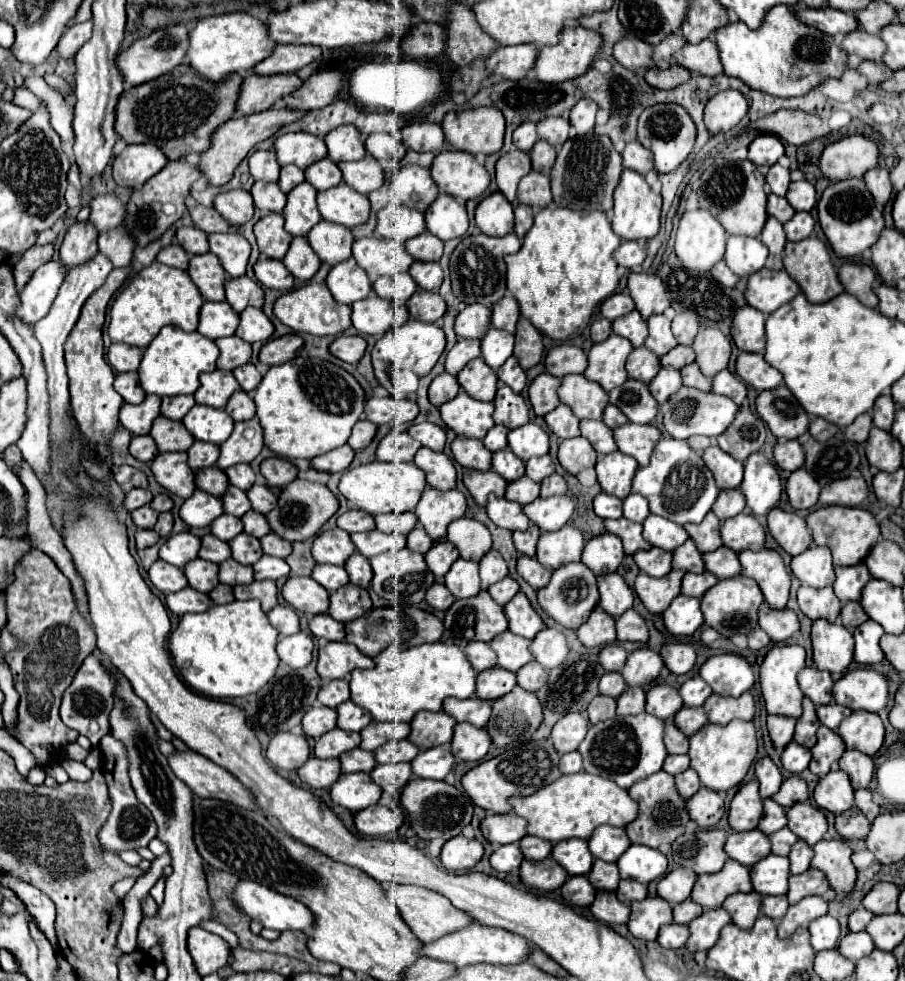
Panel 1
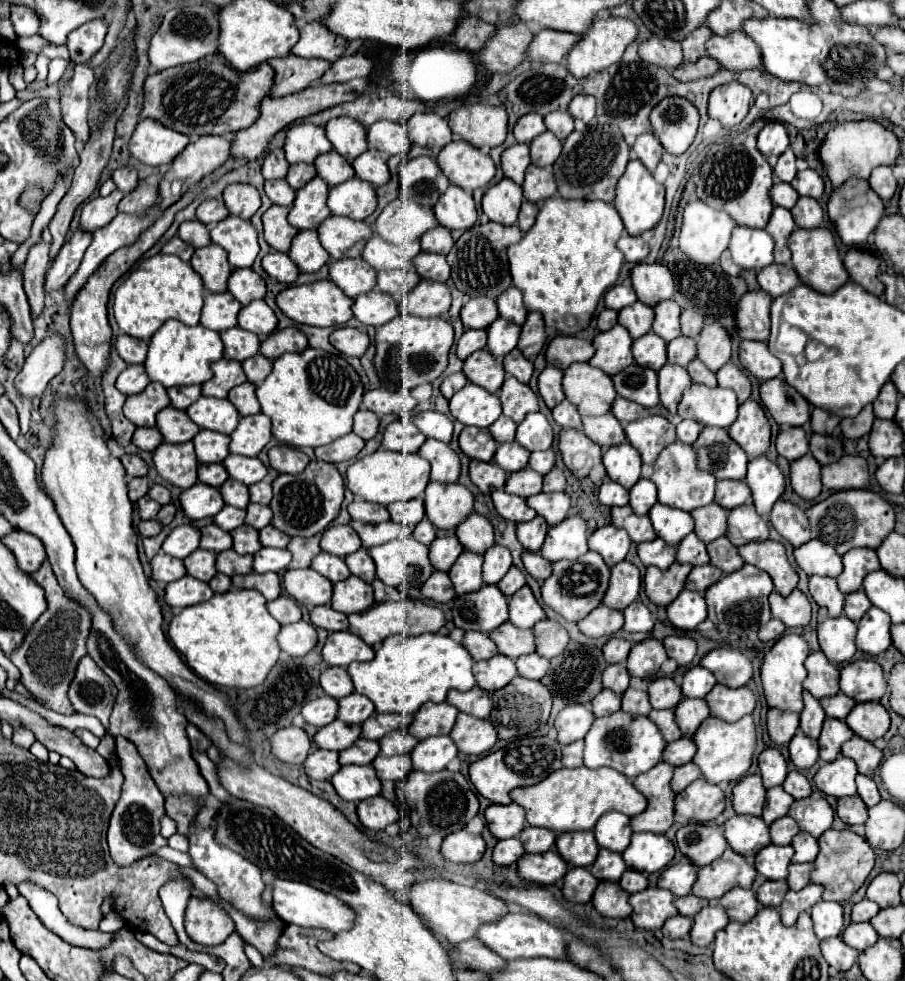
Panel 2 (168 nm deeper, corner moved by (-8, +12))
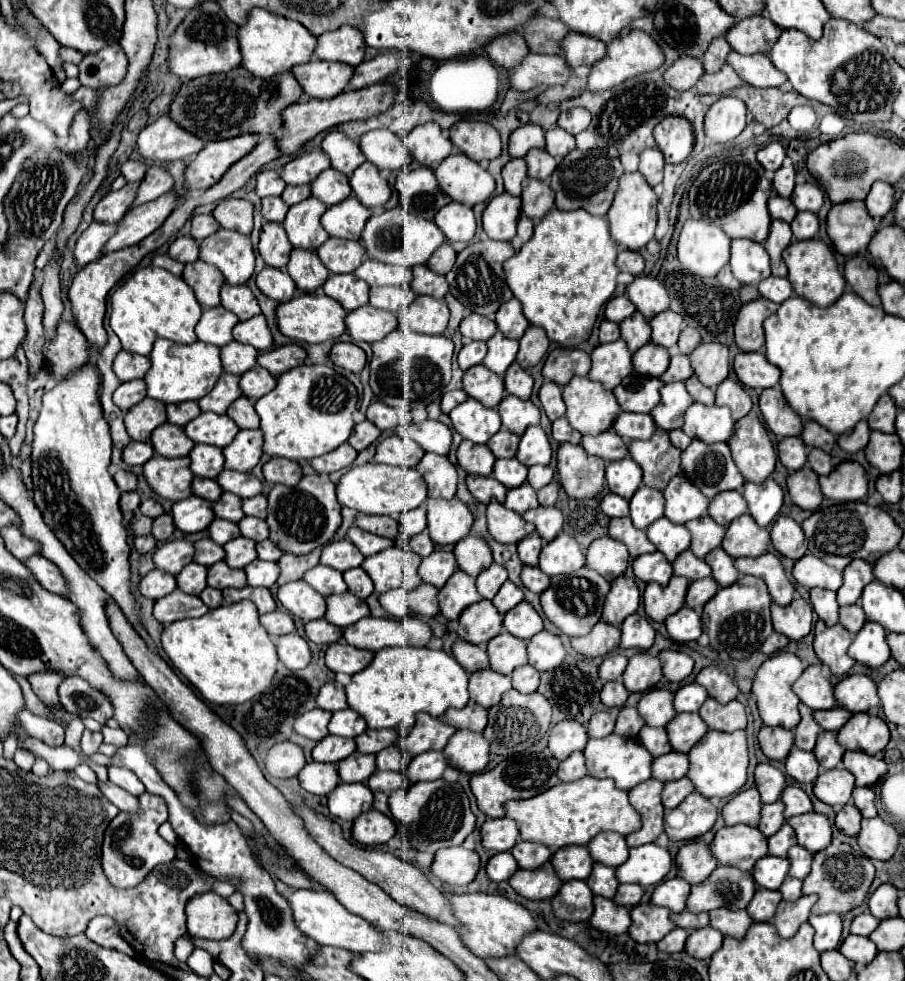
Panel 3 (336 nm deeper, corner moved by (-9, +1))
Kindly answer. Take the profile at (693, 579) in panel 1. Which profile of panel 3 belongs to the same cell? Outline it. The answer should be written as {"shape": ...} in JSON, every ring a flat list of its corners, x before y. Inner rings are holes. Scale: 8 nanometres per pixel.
{"shape":[[707,577,707,579,697,579,689,585,689,591,687,591,687,597,685,597,685,605,691,607,691,609,701,609,715,593,717,593,719,585,713,577]]}

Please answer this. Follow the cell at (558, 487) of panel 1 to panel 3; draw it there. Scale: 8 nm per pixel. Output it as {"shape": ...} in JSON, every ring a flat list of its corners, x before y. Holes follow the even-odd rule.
{"shape":[[551,481,549,485,545,485,543,489,537,491,537,495,539,495,539,503,541,503,541,505,555,505,555,501,557,501,557,493,559,493,559,485,557,485,555,481]]}

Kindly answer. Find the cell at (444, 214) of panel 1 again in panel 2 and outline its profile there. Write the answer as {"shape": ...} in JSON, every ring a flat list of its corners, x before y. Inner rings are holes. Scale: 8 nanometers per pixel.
{"shape":[[450,184,450,188,438,198,434,206,434,214,438,222,448,230,456,230,456,228,468,230,476,222,476,204,470,192]]}

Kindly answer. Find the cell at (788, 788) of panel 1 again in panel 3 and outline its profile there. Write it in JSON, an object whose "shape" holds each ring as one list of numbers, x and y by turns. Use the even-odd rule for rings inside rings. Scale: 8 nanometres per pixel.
{"shape":[[797,785,785,787,785,791,781,795,781,801,785,803,785,817,803,815,803,813,809,813,813,809,811,799,807,797,807,793]]}

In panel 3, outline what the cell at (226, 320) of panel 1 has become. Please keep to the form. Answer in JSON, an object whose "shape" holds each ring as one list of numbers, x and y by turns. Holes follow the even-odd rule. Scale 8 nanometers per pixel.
{"shape":[[213,307,213,309,205,309,195,333,199,337,199,341,203,343,211,343,217,347,223,347,225,343,233,341,233,327,239,323,239,317,231,311,227,311,225,307]]}

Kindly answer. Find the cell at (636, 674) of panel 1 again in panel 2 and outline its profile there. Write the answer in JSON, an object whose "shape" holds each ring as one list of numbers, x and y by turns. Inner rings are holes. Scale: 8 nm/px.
{"shape":[[648,638,648,640,642,640,632,646,630,656,626,660,626,668,628,668,630,676,650,680,660,672,660,666,666,658,668,656,666,656,664,644,654,638]]}

